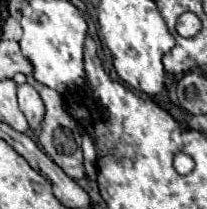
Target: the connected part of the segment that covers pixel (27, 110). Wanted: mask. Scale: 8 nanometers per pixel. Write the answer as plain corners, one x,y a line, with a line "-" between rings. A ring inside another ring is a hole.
28,83
18,85
18,105
20,105
20,111
26,115
30,127
34,131
40,129
40,123
44,119
44,103
42,103
38,91
34,87
30,87

